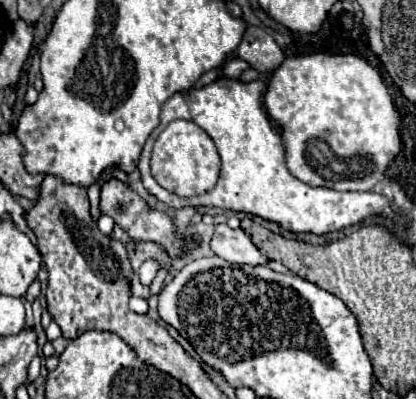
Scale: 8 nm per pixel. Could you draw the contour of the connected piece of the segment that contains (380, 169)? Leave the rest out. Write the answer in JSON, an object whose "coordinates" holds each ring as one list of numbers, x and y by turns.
{"coordinates":[[316,53,290,57,276,71,264,95,270,117,282,125,286,163,294,177,308,185,322,185,338,191,372,191,384,179,390,161,400,153,398,111,380,73,358,55]]}

